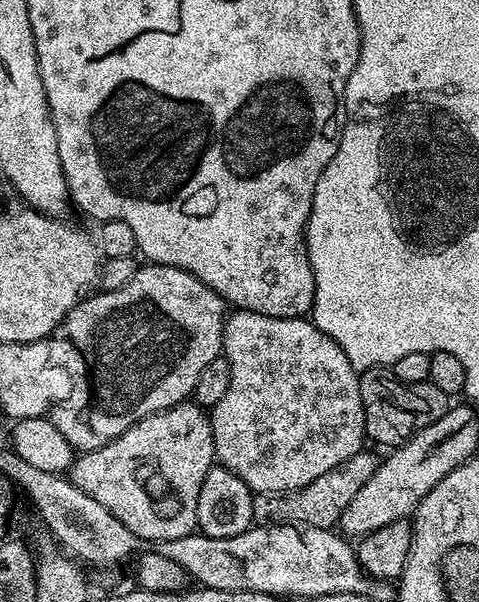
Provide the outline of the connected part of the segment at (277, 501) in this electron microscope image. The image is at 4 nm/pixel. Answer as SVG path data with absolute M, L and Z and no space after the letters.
M368 451L353 455L353 459L345 459L345 463L337 463L333 471L325 471L325 475L313 479L313 483L305 483L305 487L294 489L291 493L257 493L253 499L253 522L256 526L293 525L331 529L343 520L343 512L353 503L353 495L373 479L373 471L377 471L380 458Z

